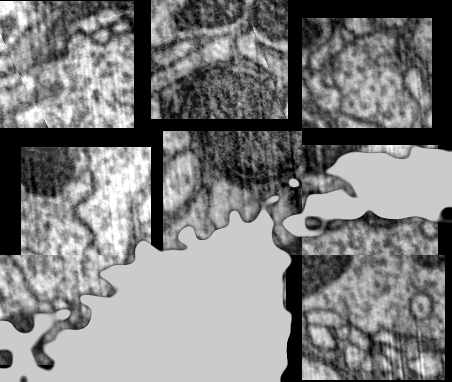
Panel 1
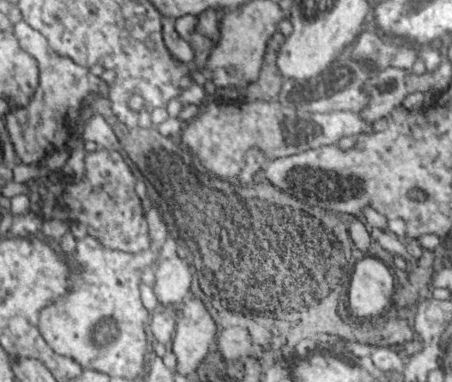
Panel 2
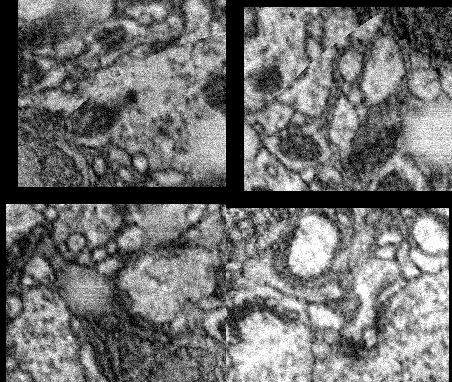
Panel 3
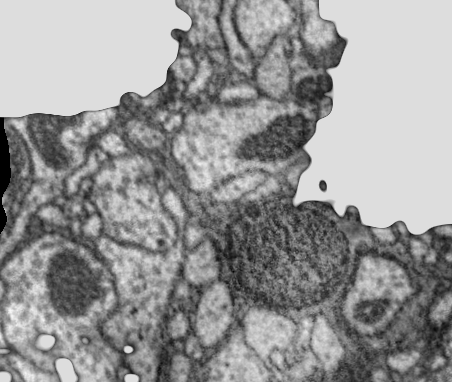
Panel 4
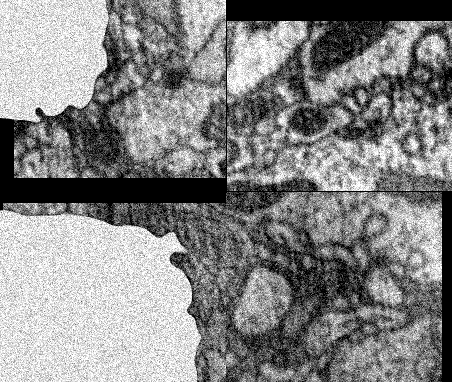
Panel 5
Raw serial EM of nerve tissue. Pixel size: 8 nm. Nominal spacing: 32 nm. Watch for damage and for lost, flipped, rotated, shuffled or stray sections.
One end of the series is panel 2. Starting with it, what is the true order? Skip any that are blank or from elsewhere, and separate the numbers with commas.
2, 3, 5, 4, 1

